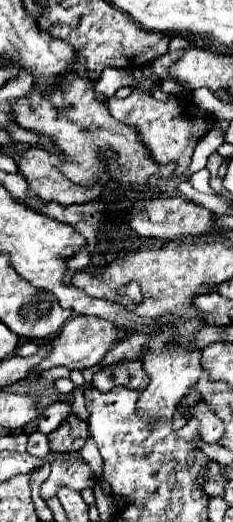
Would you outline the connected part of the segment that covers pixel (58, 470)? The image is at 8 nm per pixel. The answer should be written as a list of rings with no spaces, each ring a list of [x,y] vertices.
[[[84,461],[52,463],[52,473],[50,473],[48,481],[42,485],[42,497],[44,499],[52,497],[60,483],[64,483],[70,489],[82,491],[82,489],[92,489],[96,485],[96,477]]]

